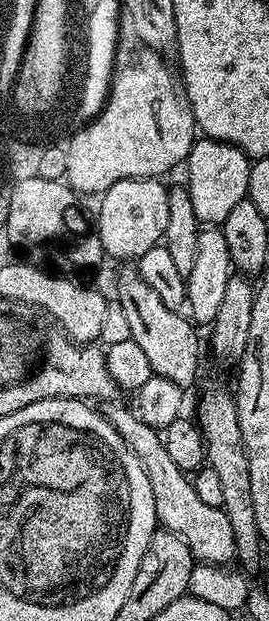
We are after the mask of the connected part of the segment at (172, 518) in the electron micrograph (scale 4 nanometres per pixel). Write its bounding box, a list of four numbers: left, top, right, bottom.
[103,401,236,565]

